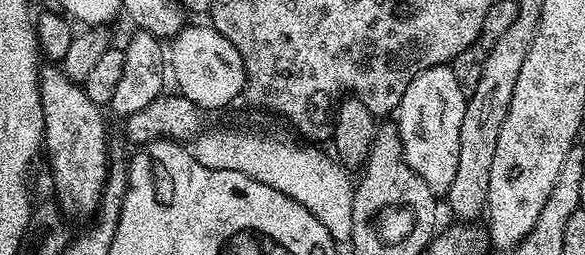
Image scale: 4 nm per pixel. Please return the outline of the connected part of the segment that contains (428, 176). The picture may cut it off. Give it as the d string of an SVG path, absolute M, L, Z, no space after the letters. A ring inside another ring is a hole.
M450 65L434 66L418 74L399 101L397 125L403 158L437 196L446 195L449 184L453 184L453 176L457 176L461 119L466 107L467 94L461 84L457 84L457 76L453 76Z

